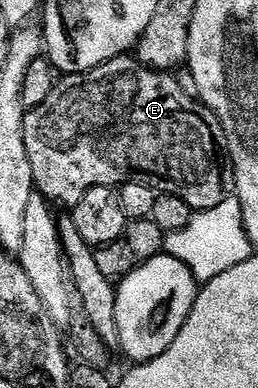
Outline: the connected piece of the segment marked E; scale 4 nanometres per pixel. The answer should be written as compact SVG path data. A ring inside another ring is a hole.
M133 55L117 56L100 66L87 72L66 74L55 83L52 94L48 94L45 102L40 106L29 109L24 118L24 146L28 150L28 158L32 162L35 189L45 196L47 201L59 200L62 204L73 206L80 202L80 198L93 188L114 188L124 184L143 184L154 189L159 194L175 196L195 210L220 206L233 193L234 167L230 164L230 153L226 151L226 135L222 124L216 118L212 109L206 107L201 100L193 100L180 90L180 85L170 72L160 72L156 68L148 68L141 64Z

